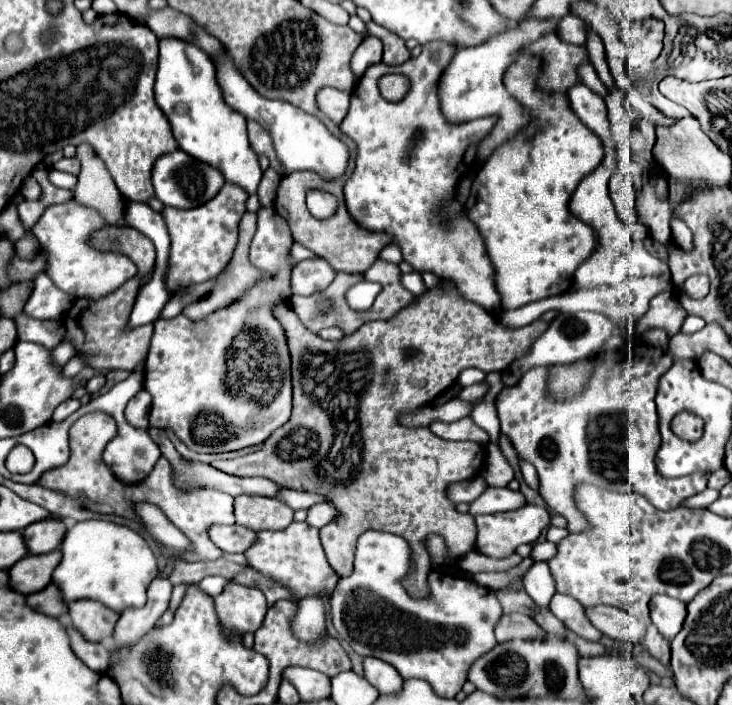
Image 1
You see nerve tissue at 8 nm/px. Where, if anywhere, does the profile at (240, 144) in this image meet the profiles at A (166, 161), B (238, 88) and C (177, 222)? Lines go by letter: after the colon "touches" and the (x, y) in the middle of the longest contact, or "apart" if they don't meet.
A: touches (205, 162)
B: touches (222, 94)
C: touches (239, 186)

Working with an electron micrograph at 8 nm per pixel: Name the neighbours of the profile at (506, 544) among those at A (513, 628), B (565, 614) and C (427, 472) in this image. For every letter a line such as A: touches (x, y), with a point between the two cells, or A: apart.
A: apart
B: apart
C: touches (476, 532)

